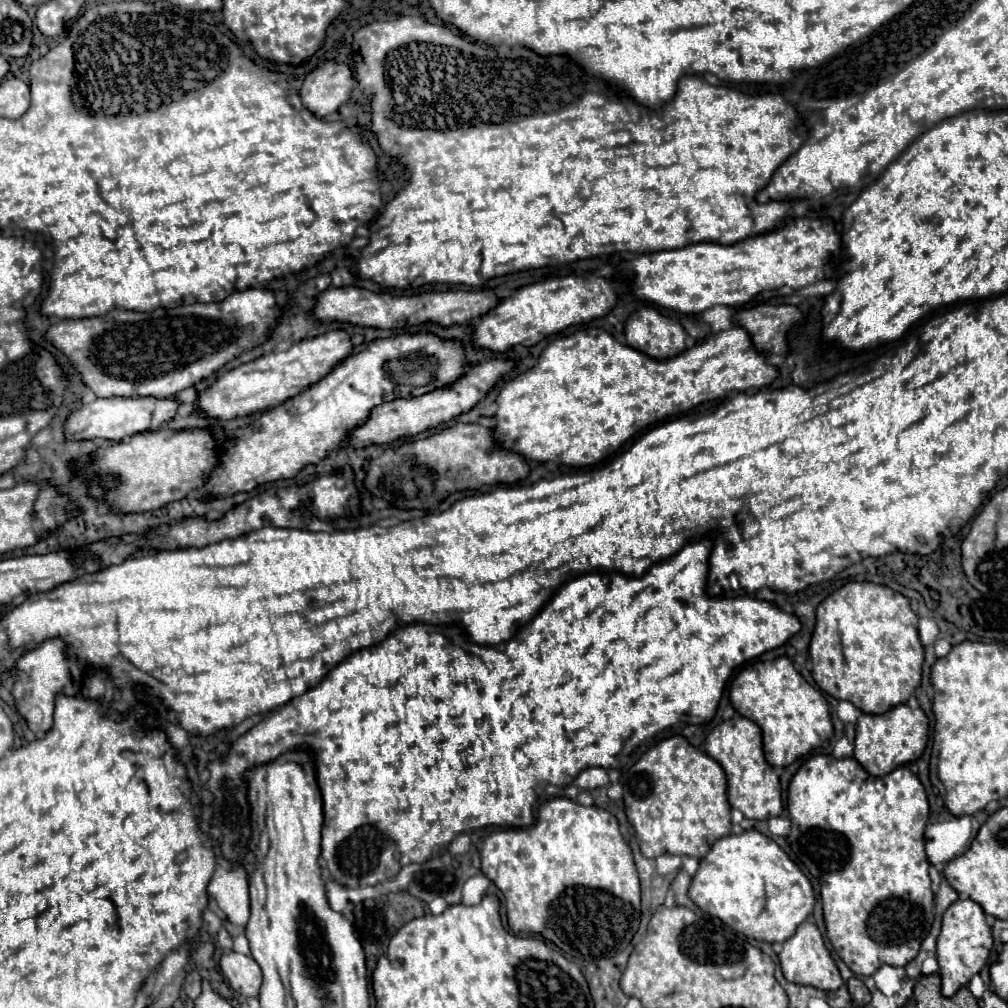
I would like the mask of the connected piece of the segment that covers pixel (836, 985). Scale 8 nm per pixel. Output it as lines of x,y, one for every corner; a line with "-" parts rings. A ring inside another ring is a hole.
812,919
804,921
796,935
790,937
788,941
784,941
784,949
782,953
778,955
780,957
780,967
784,971
784,977
790,981
790,983
798,983
798,985
812,985
816,989
822,989
822,991
836,991
842,987
842,977
840,977
840,971
830,955
830,951
826,949
826,943
816,927
816,923

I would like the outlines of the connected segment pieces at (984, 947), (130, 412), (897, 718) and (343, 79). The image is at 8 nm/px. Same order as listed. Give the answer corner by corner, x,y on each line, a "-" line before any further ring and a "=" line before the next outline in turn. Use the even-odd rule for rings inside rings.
958,899
952,903
942,917
942,933
938,937
938,963
942,977
942,995
952,997
960,987
964,987
974,975
980,973
990,957
992,931
986,923
984,909
972,899
=
138,397
138,399
94,399
92,403
84,403
82,407
74,409
64,421
64,435
70,441
84,441
84,439
108,439
108,441
122,441
128,435
156,431
160,429
162,421
170,421
178,409
176,401
170,399
156,399
156,397
=
898,705
882,715
862,713
856,723
856,741
854,741
854,759
874,777
884,777
900,765
914,763
922,757
928,745
928,717
922,709
910,709
908,705
=
324,63
314,69
302,83
300,99
306,111
326,119
338,111
354,87
352,69
344,63

